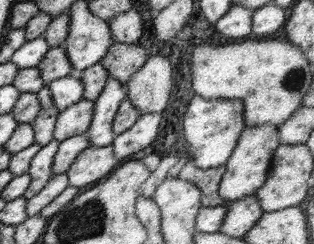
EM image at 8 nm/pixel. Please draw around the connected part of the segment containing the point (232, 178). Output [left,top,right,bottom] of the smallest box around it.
[218,125,282,203]

